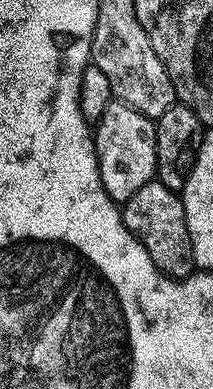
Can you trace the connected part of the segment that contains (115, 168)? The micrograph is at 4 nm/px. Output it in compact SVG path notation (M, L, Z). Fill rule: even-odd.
M110 101L95 123L97 160L101 170L103 189L113 202L124 205L128 199L155 179L157 173L157 128L154 120L148 119L133 107L120 101Z

